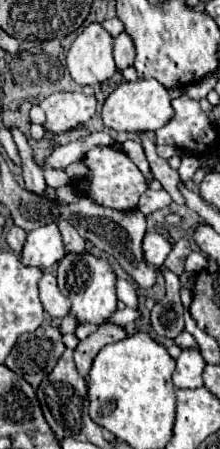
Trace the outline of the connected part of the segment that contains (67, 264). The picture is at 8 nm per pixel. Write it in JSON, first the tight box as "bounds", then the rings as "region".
{"bounds":[57,255,117,325],"region":[[[65,255],[57,269],[59,291],[71,301],[71,315],[79,321],[79,325],[93,323],[103,325],[117,311],[115,297],[115,273],[111,265],[93,255]]]}

